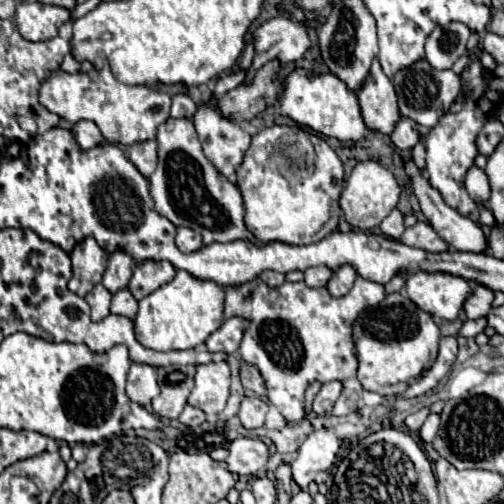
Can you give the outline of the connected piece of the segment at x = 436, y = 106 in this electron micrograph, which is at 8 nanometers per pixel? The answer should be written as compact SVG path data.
M426 59L414 63L408 69L402 69L392 81L396 87L400 113L404 117L410 117L412 121L424 125L424 127L436 125L436 121L448 111L448 107L456 101L458 93L462 91L462 81L454 71L450 71L450 69L438 71L438 69L430 67L430 63Z

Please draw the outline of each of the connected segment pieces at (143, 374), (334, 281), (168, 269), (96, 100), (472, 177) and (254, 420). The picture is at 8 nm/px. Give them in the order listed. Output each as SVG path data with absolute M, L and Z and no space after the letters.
M132 363L128 371L126 393L134 403L142 407L150 407L150 401L160 393L156 383L156 369L150 365Z
M344 265L338 271L334 271L334 275L328 281L326 289L328 289L328 293L332 297L342 297L342 295L346 295L352 289L354 279L356 279L356 271L350 265Z
M146 261L134 267L134 275L130 279L128 291L140 301L142 297L148 297L154 293L154 289L160 289L166 285L166 281L174 279L176 269L170 261Z
M108 65L102 71L90 71L86 75L74 73L62 73L54 71L50 79L46 79L40 87L40 103L60 115L62 119L68 119L72 123L78 123L80 119L90 119L98 125L104 139L108 143L118 145L132 145L138 141L152 139L156 135L156 129L160 123L164 123L170 115L170 97L142 85L124 85L116 81Z
M470 167L466 175L466 191L474 203L486 203L490 199L490 183L482 169Z
M248 395L240 405L238 417L246 429L258 429L264 425L266 413L268 413L268 403L256 395Z

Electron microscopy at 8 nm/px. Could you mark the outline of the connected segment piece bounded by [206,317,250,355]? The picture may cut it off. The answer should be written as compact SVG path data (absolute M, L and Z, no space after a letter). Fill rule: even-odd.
M242 317L226 319L222 323L222 327L208 337L208 341L206 341L208 351L224 351L228 355L238 351L240 341L242 341L242 333L246 331L246 325L250 325L250 321L246 321Z

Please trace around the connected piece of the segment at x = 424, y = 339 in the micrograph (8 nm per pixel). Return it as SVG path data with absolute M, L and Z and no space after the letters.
M402 293L388 295L380 305L364 311L354 321L354 353L358 359L358 381L368 391L418 379L438 353L440 331L430 313L418 309Z

